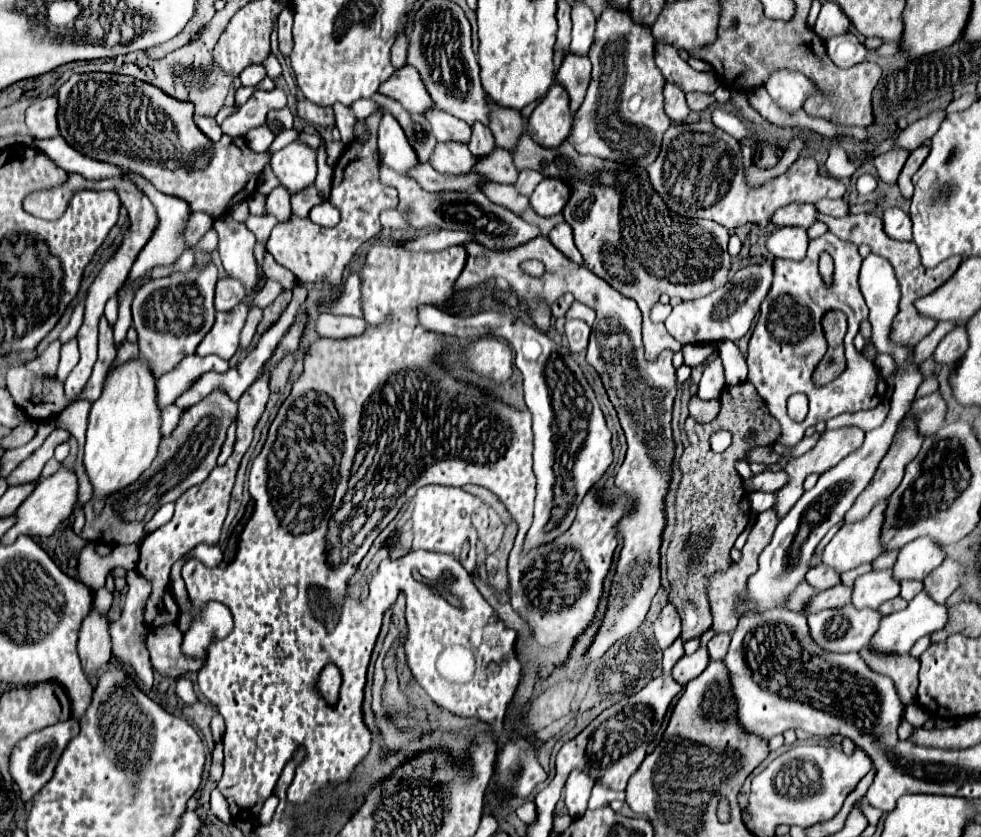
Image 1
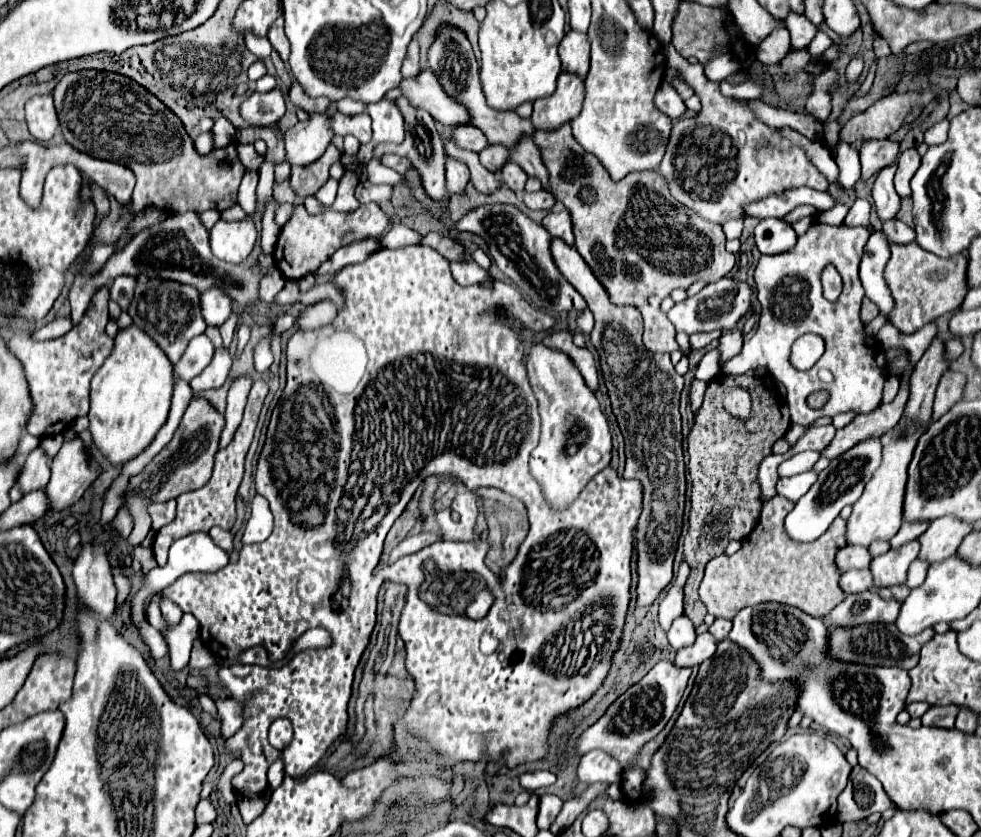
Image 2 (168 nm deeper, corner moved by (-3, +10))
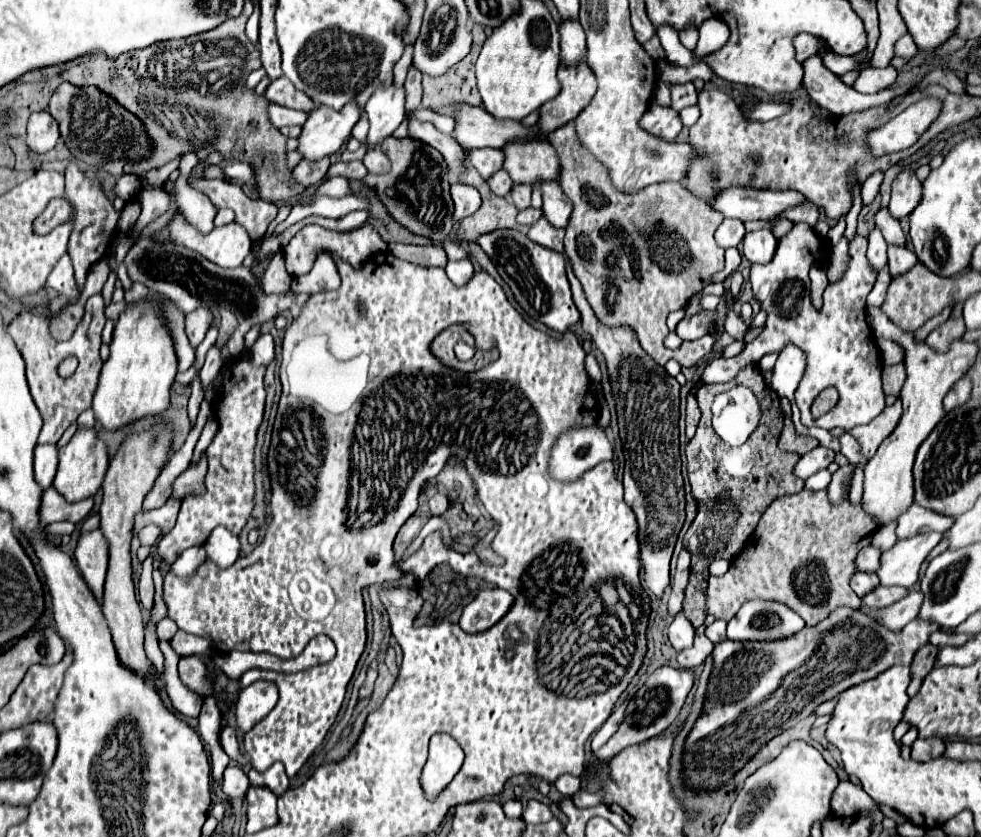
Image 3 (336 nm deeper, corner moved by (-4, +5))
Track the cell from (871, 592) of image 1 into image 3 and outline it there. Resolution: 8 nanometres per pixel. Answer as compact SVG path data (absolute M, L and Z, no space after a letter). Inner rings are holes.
M921 533L911 539L897 541L881 555L881 567L877 571L881 585L901 585L909 589L919 579L919 567L939 539L941 533Z

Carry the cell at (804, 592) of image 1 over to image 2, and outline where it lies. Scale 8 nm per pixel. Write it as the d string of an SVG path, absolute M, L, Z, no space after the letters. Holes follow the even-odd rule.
M774 496L764 502L756 528L742 540L742 546L732 556L716 556L706 564L700 584L700 600L716 618L732 620L738 610L762 602L778 602L802 608L814 618L824 618L838 606L846 594L838 580L840 570L834 562L840 548L846 546L846 520L840 516L814 542L794 542L784 530L784 518L794 508L794 502Z

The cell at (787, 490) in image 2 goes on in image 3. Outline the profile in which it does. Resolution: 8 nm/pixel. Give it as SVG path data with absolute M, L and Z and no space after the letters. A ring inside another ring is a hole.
M823 469L823 471L815 473L815 475L811 475L811 477L805 481L805 487L807 487L807 489L813 489L813 491L819 491L819 489L825 489L825 487L829 485L829 481L831 481L831 473L829 473L827 469Z

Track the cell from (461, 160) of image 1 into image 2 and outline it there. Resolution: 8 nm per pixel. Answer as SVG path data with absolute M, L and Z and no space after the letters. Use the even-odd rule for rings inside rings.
M448 158L446 160L446 188L452 194L464 194L468 180L470 180L470 172L466 170L466 164L454 162L452 158Z

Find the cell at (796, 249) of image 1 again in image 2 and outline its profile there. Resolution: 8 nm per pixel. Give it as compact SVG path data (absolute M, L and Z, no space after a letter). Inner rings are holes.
M764 218L754 230L754 244L760 250L760 254L780 254L790 250L796 242L796 232L790 224L776 220L776 218Z

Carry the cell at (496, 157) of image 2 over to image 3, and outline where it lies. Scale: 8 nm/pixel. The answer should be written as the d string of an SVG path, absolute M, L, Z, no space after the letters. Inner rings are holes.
M499 169L499 171L495 171L495 175L491 175L491 179L487 181L489 183L489 187L491 187L491 191L495 193L495 195L509 195L509 191L511 191L511 177L507 175L507 171L503 171L503 169Z

